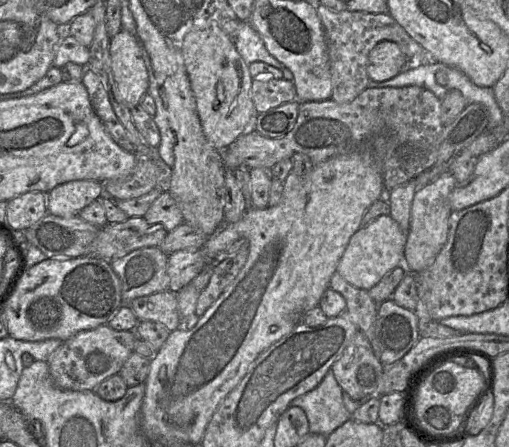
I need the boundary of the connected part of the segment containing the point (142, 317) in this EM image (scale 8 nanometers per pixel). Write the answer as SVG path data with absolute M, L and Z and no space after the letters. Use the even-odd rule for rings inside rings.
M165 290L138 297L129 306L139 321L161 323L170 332L180 328L182 319L178 309L177 293Z

